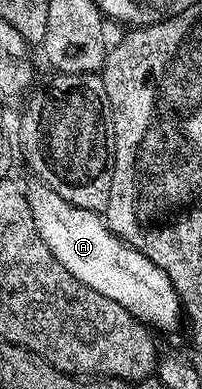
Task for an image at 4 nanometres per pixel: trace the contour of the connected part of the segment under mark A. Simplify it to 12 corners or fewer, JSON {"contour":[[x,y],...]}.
{"contour":[[47,185],[35,228],[75,280],[150,327],[182,325],[167,272]]}

